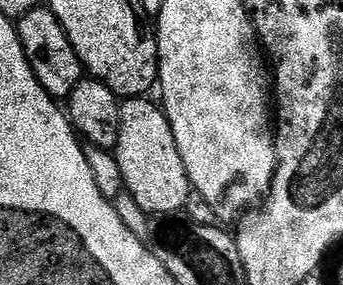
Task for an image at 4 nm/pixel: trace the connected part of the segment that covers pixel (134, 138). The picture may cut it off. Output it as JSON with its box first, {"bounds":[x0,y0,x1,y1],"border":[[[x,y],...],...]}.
{"bounds":[116,98,192,218],"border":[[[126,98],[121,105],[116,155],[125,191],[128,196],[130,192],[140,211],[147,212],[147,217],[170,218],[181,213],[192,189],[166,113],[150,98]]]}

